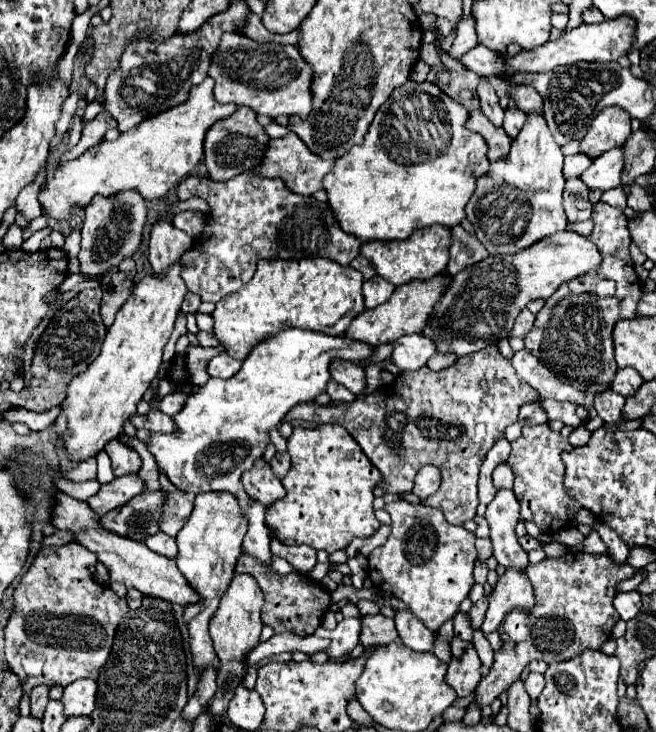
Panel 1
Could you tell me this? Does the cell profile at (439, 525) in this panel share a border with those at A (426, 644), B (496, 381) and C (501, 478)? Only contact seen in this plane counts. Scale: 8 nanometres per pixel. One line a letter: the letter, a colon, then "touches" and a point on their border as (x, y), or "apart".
A: touches (421, 621)
B: touches (443, 514)
C: apart

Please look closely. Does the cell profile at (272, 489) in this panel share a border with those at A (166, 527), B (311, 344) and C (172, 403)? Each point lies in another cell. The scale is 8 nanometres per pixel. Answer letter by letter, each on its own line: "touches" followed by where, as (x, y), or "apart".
A: apart
B: touches (243, 485)
C: apart

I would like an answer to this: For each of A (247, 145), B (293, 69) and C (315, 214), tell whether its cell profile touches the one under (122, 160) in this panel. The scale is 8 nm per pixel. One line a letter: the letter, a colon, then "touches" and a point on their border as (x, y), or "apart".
A: touches (211, 126)
B: touches (215, 97)
C: touches (183, 179)

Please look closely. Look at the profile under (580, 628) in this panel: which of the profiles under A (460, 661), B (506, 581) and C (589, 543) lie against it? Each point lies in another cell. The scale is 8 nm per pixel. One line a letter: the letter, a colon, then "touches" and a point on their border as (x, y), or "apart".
A: touches (477, 684)
B: touches (520, 609)
C: touches (591, 552)

